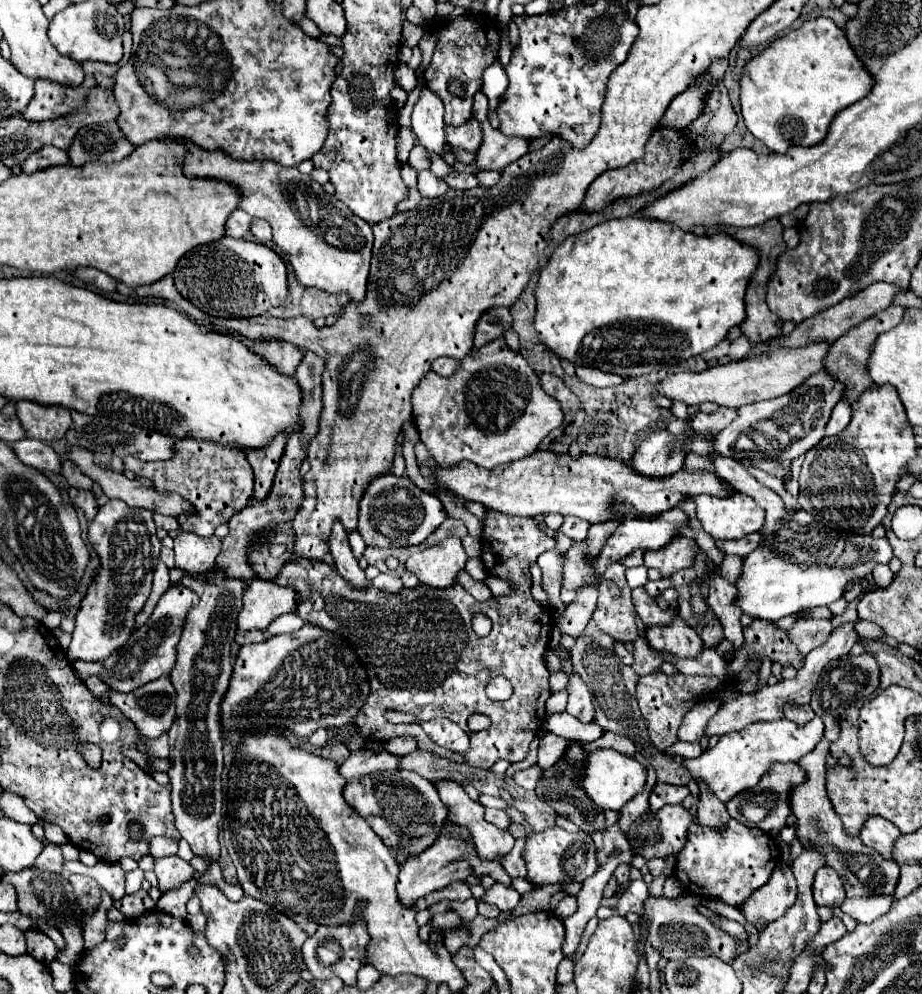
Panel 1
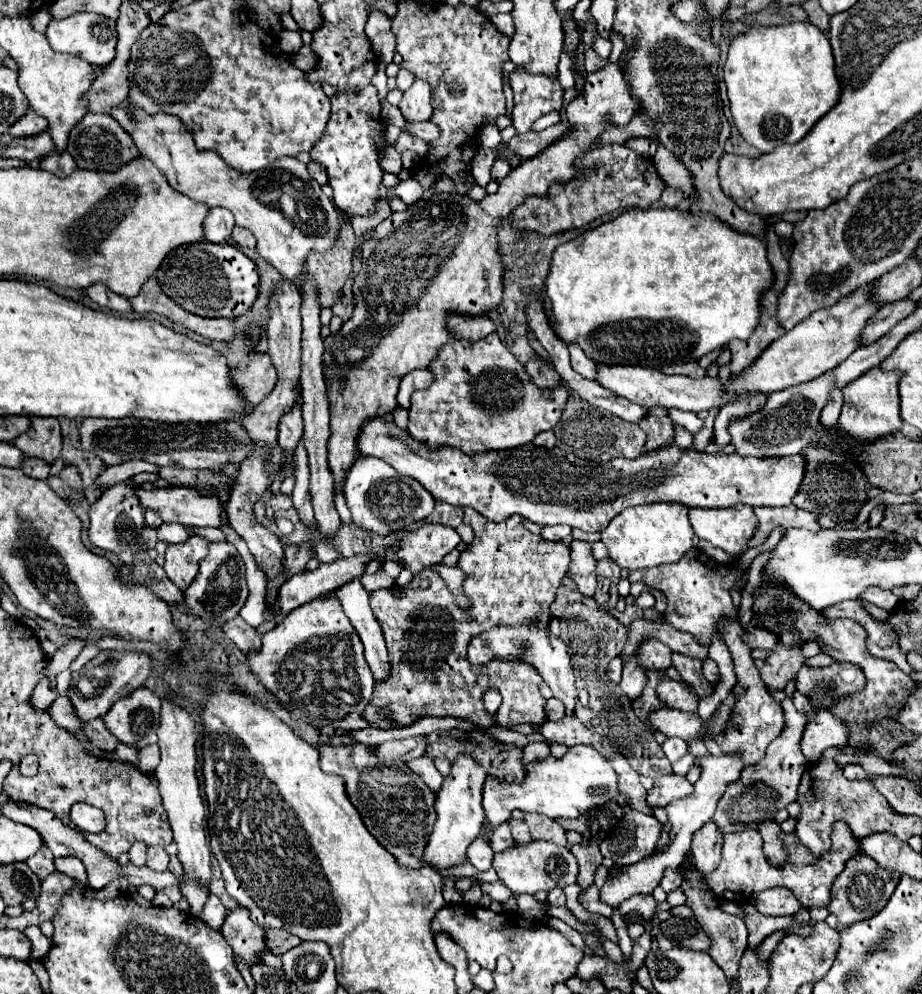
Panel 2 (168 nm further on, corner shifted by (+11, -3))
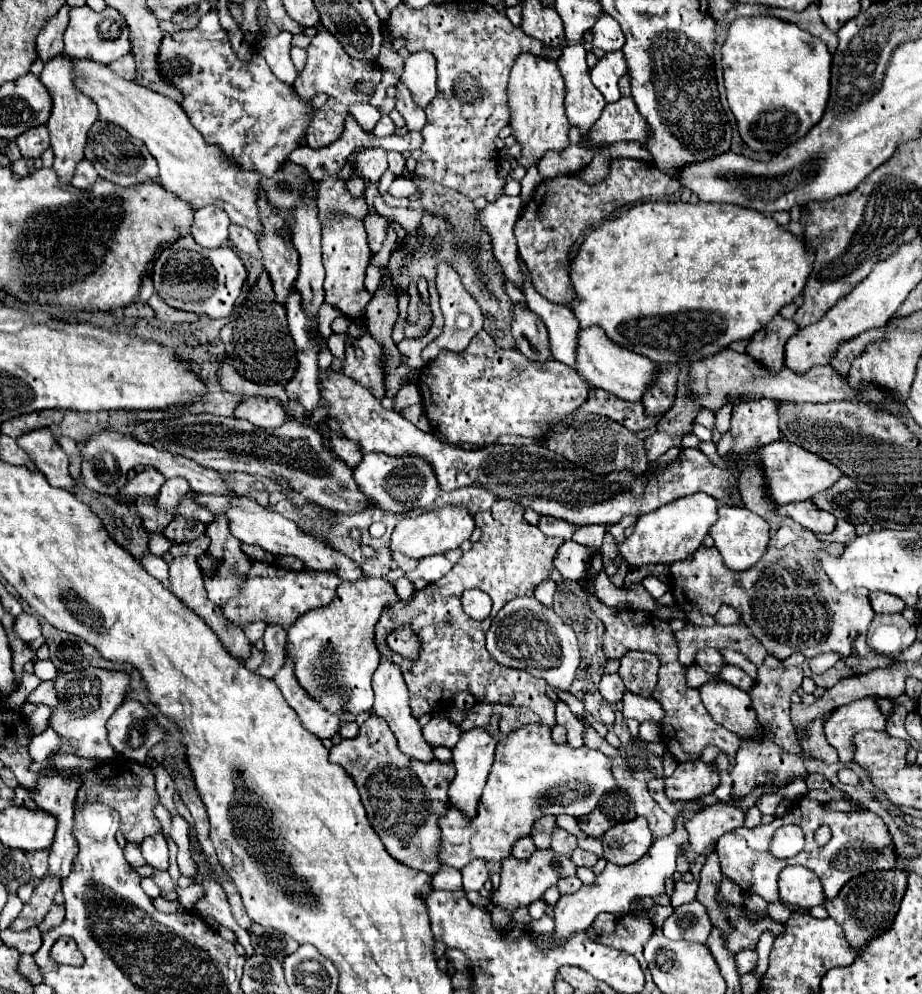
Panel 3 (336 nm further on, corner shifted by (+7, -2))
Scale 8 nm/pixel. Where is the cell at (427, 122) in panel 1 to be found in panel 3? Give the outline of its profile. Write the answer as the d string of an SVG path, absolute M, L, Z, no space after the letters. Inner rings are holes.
M422 50L410 54L404 64L404 74L400 82L410 90L414 102L420 108L426 108L436 96L436 60L430 52Z

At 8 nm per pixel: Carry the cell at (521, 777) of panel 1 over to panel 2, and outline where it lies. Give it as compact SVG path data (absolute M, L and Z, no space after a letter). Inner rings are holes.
M534 741L524 747L524 767L532 759L546 759L550 755L550 743L546 741Z

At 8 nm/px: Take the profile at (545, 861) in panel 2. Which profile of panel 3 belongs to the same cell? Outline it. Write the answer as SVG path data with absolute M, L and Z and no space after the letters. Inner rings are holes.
M552 848L546 850L536 850L530 858L526 860L518 860L514 856L504 858L502 868L500 868L500 888L498 892L492 896L492 902L496 906L502 906L506 910L514 910L516 906L528 906L536 900L540 900L544 896L544 892L552 886L556 886L556 882L560 878L568 878L568 876L576 876L576 864L572 862L570 856L566 854L556 854Z

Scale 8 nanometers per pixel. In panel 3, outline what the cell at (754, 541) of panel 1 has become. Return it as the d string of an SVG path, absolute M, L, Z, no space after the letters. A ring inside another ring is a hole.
M810 500L806 502L794 502L788 506L778 506L780 516L788 516L794 522L802 524L810 532L832 532L836 516L828 514L826 510L820 510Z

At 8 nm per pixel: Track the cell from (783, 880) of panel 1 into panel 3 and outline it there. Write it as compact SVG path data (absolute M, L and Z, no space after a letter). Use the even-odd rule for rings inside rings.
M788 866L780 872L778 892L784 904L792 904L806 910L824 902L820 880L816 878L816 874L802 866Z

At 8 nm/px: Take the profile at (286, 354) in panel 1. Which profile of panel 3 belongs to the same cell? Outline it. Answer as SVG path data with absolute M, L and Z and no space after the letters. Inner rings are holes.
M242 398L234 416L262 428L276 428L284 424L284 408L276 402L276 398Z

